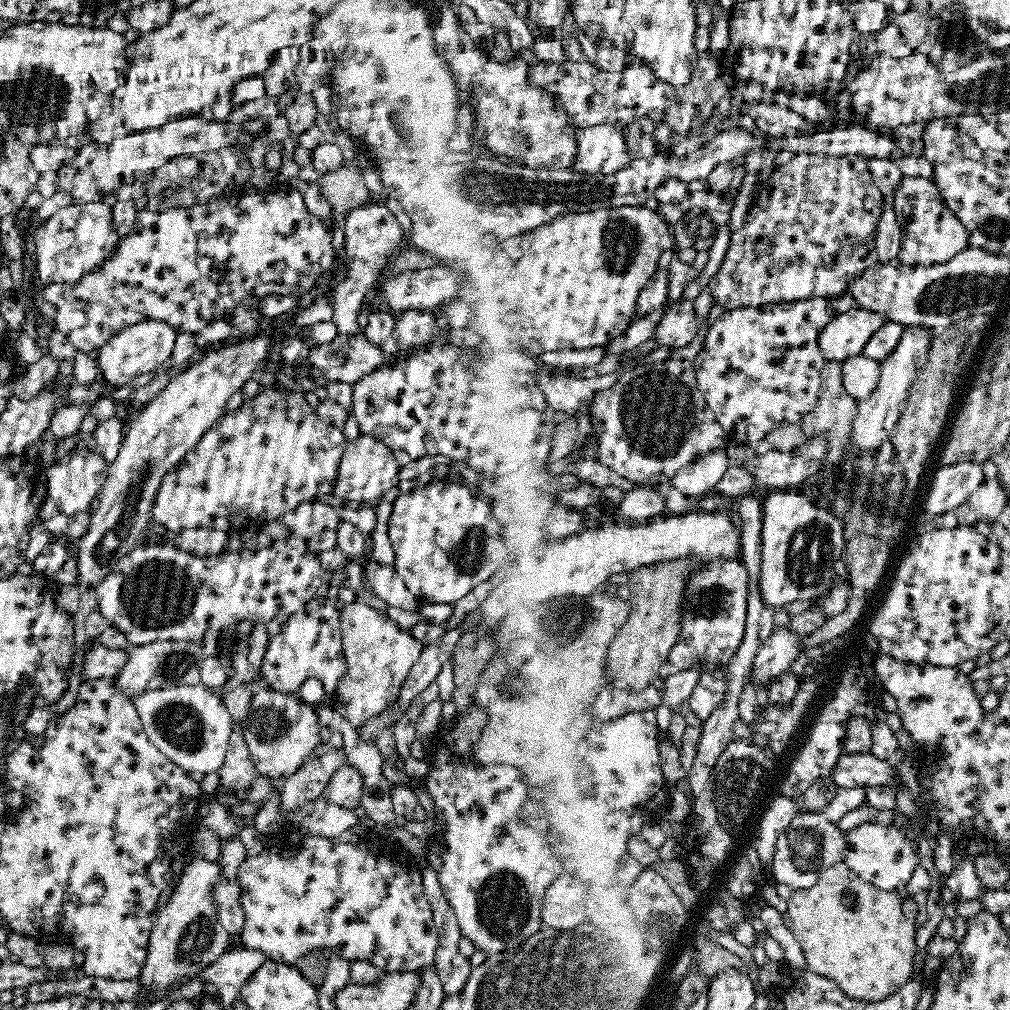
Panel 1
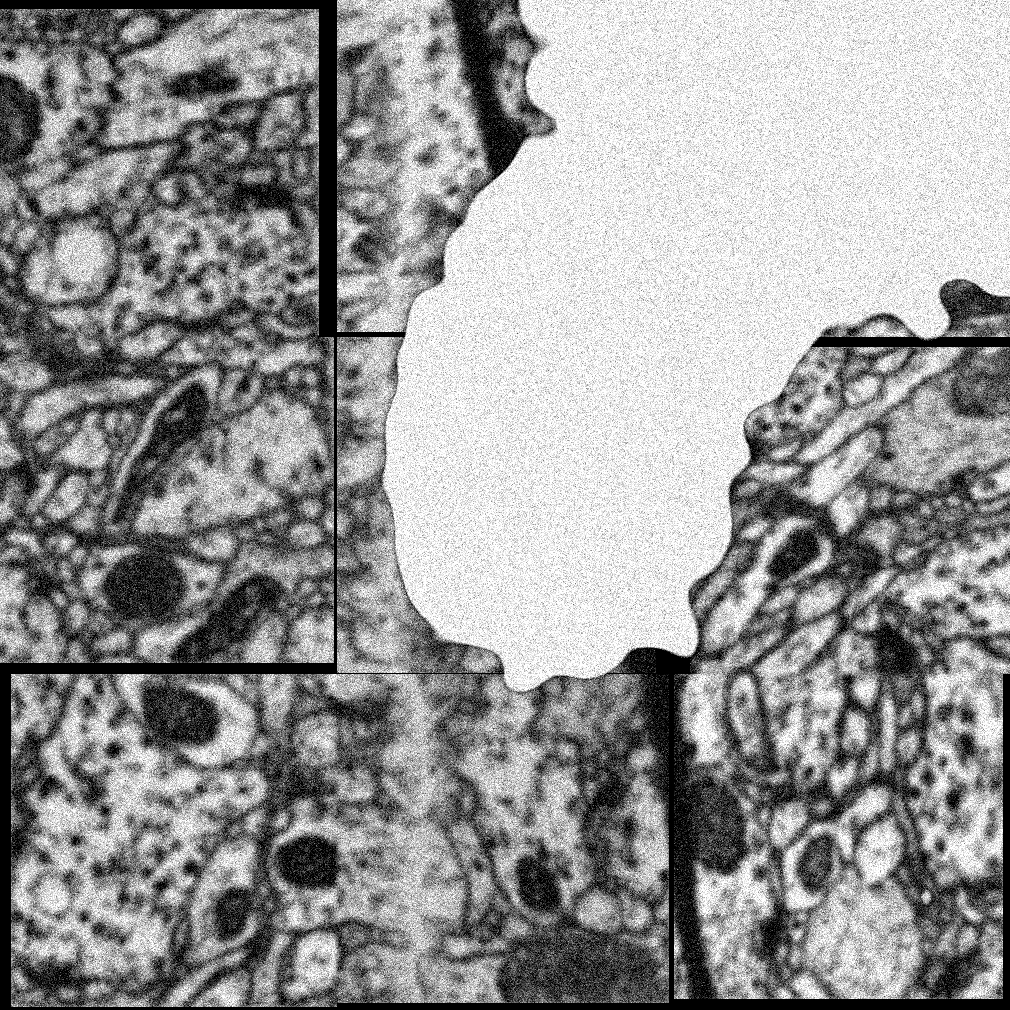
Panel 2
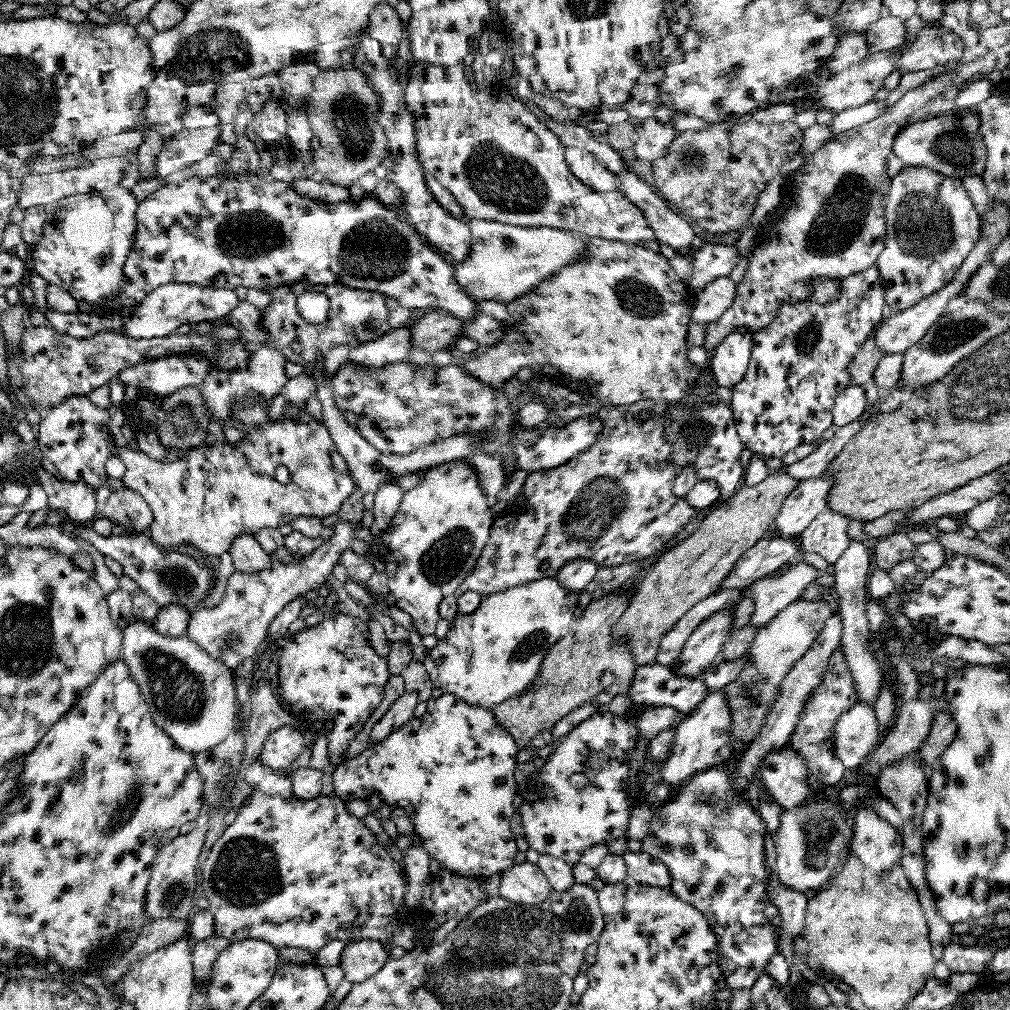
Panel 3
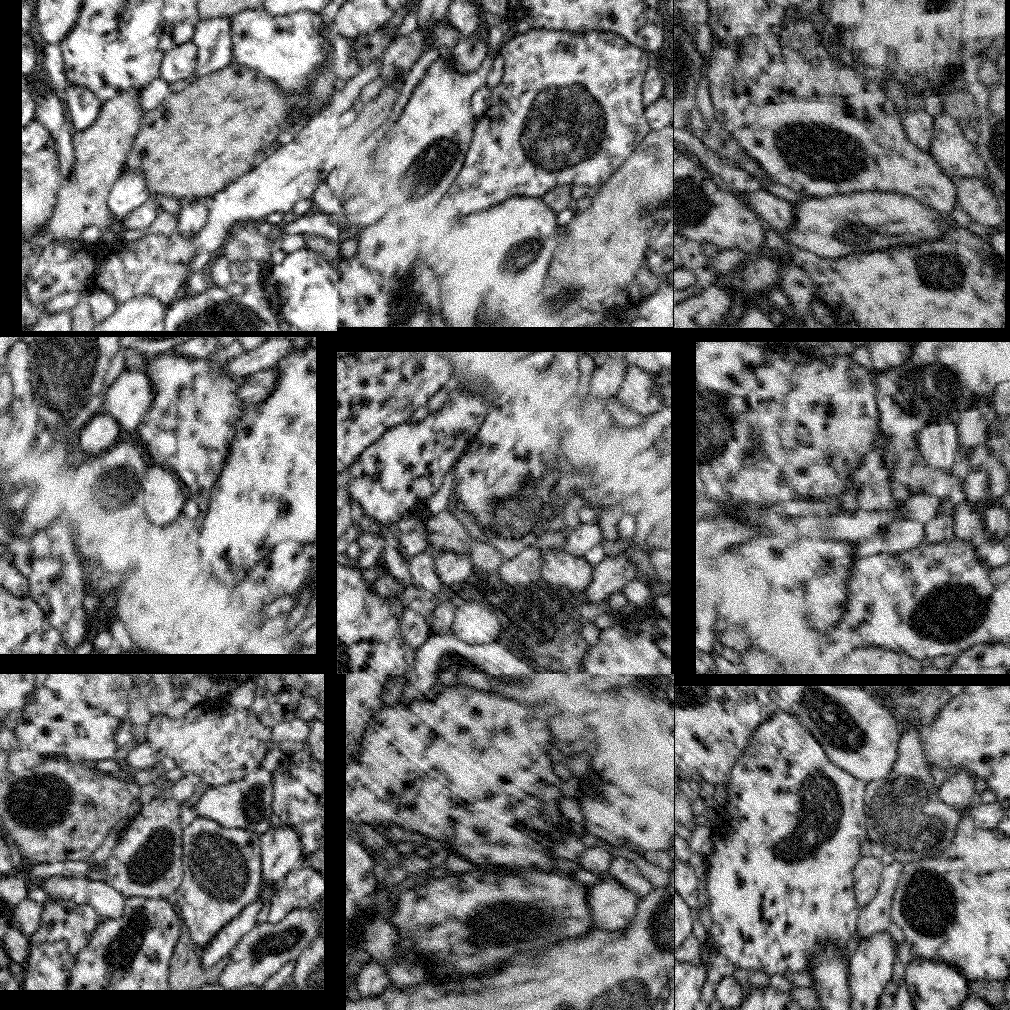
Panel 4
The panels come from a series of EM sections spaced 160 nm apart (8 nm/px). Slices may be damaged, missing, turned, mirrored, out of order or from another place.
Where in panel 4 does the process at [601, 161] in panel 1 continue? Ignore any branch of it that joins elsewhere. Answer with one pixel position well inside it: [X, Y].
[919, 127]

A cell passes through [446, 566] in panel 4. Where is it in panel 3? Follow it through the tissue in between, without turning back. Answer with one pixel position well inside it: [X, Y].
[203, 503]

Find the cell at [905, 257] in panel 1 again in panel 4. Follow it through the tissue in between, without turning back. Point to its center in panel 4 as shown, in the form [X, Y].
[221, 871]

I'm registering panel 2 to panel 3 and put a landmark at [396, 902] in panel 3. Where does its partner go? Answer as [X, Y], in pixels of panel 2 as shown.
[464, 893]

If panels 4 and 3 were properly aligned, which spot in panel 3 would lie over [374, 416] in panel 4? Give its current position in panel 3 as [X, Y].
[56, 389]

